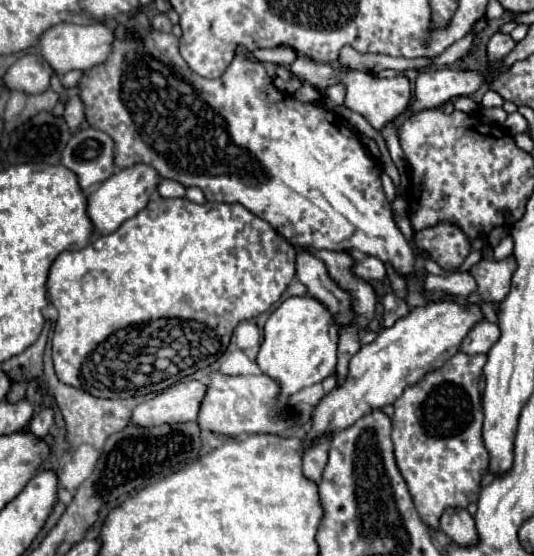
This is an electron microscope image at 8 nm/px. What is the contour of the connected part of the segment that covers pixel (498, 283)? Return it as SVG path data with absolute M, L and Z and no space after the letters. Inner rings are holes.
M509 255L507 259L501 259L501 261L481 259L479 263L475 263L469 269L469 273L477 281L479 289L477 289L477 293L469 295L465 301L479 303L483 307L485 319L497 323L497 313L493 311L493 307L489 303L503 301L509 295L511 277L513 277L515 269L517 269L517 261L513 255Z

